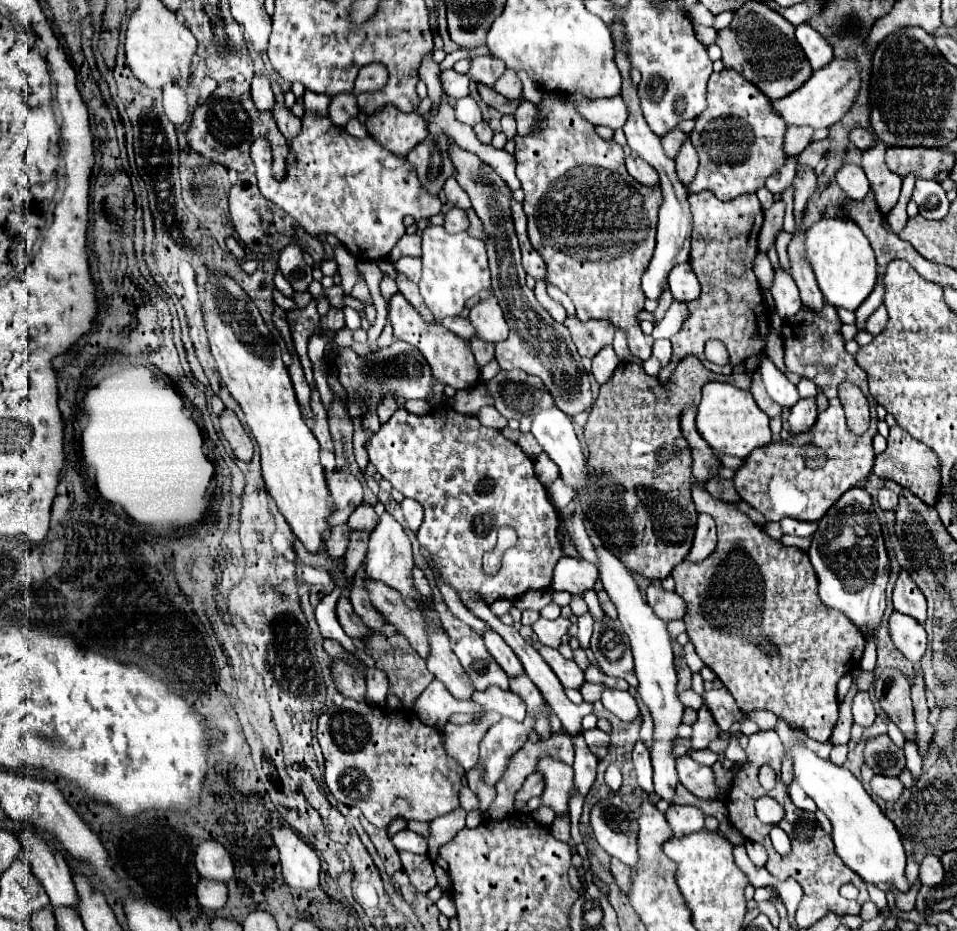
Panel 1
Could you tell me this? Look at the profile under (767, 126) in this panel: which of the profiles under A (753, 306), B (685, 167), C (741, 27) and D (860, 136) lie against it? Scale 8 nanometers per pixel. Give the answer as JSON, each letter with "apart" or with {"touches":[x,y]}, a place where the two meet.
{"A":{"touches":[719,198]},"B":{"touches":[694,175]},"C":{"touches":[750,83]},"D":"apart"}

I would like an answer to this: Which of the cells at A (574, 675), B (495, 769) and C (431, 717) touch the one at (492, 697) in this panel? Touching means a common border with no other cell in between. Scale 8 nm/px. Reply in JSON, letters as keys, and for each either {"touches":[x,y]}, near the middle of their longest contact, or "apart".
{"A":"apart","B":{"touches":[514,719]},"C":{"touches":[477,704]}}

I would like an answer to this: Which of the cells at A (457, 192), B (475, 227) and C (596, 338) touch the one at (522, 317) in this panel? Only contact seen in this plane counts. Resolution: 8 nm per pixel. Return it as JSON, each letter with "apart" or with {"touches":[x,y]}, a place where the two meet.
{"A":{"touches":[464,190]},"B":{"touches":[481,222]},"C":{"touches":[572,340]}}

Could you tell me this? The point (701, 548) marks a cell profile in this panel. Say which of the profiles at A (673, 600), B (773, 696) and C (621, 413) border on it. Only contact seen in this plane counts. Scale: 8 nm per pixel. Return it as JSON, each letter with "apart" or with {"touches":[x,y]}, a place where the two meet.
{"A":"apart","B":{"touches":[716,541]},"C":{"touches":[694,536]}}

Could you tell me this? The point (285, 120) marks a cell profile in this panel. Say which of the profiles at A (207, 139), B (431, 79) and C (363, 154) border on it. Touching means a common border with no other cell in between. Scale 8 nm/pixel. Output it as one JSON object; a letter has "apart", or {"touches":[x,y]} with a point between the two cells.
{"A":{"touches":[276,124]},"B":"apart","C":{"touches":[299,132]}}

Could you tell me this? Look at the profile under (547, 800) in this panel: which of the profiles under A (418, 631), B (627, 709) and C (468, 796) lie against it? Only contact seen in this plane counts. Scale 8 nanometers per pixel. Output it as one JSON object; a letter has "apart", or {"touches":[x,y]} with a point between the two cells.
{"A":"apart","B":"apart","C":"apart"}

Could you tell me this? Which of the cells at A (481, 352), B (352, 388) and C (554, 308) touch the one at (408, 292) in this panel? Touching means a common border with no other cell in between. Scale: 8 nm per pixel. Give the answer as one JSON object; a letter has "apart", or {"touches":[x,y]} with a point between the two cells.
{"A":"apart","B":"apart","C":"apart"}

